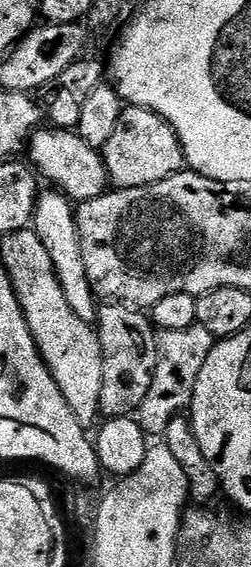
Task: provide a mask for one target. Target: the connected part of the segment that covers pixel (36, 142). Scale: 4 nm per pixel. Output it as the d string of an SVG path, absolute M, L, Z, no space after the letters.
M44 129L35 130L26 147L26 154L29 154L27 157L38 171L39 177L43 181L45 178L46 181L53 182L51 185L57 191L63 192L76 204L105 194L110 183L103 153L90 148L90 144L86 144L86 140L82 140L82 136L75 130Z

